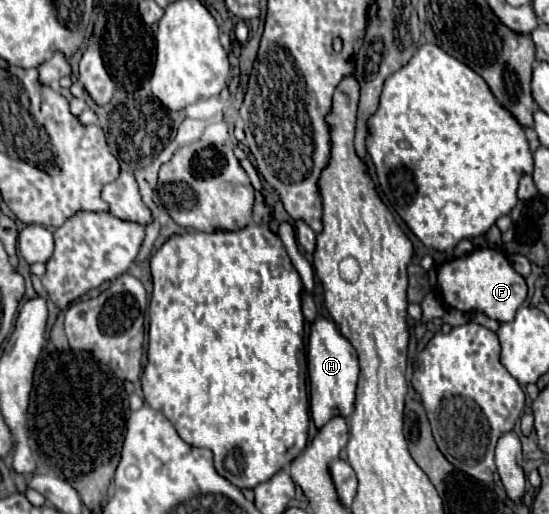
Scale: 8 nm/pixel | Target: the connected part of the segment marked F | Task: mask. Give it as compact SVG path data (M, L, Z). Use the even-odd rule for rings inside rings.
M474 250L462 258L454 258L438 270L438 288L444 304L460 310L460 312L484 312L488 318L496 322L510 322L516 316L516 310L526 298L526 282L524 278L510 266L508 258L498 250Z

